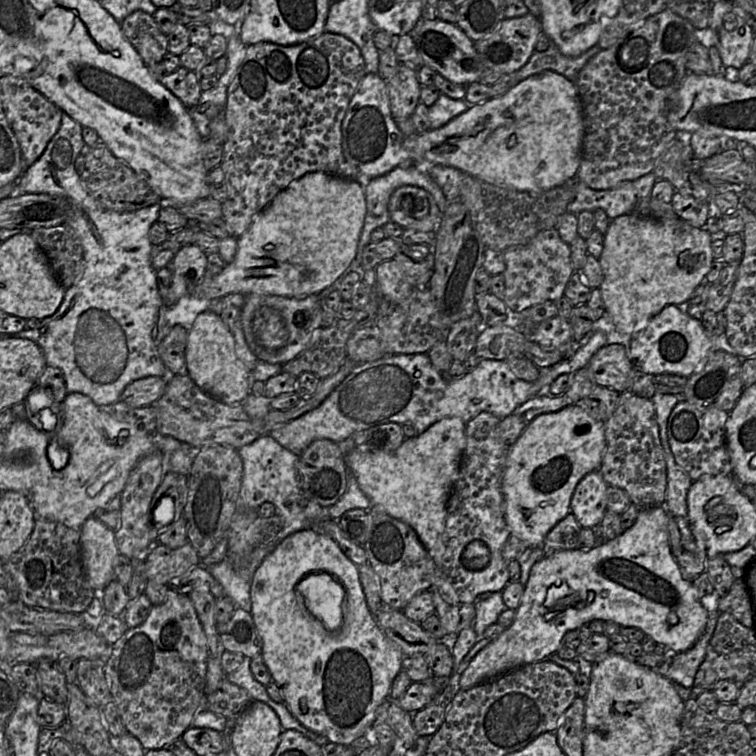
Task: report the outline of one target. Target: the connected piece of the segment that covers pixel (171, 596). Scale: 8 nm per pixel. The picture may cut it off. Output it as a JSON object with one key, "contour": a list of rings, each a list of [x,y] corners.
{"contour":[[[168,589],[165,601],[152,606],[147,619],[138,627],[128,628],[110,647],[105,675],[126,732],[136,737],[147,750],[166,748],[182,737],[199,711],[206,710],[204,693],[208,647],[203,628],[188,595]]]}

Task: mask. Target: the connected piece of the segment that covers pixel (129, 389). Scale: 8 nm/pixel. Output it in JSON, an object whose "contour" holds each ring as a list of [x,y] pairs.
{"contour":[[[149,376],[130,383],[122,392],[120,400],[133,408],[154,404],[164,393],[167,377]]]}

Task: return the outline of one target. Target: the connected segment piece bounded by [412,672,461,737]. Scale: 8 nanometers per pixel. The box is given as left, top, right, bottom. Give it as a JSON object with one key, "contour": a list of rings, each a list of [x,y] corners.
{"contour":[[[457,672],[452,674],[443,691],[428,706],[412,715],[413,727],[418,736],[431,737],[439,729],[453,698],[461,690],[459,676]]]}

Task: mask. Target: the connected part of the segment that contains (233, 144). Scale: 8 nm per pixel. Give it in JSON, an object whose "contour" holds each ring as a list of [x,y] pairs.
{"contour":[[[323,32],[306,42],[282,46],[270,42],[248,45],[246,55],[227,90],[224,118],[228,136],[220,166],[225,174],[227,198],[222,218],[230,237],[240,237],[253,218],[292,181],[311,172],[354,179],[355,171],[342,152],[342,122],[348,105],[366,75],[358,46],[340,34]]]}

